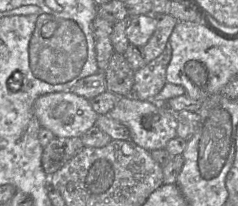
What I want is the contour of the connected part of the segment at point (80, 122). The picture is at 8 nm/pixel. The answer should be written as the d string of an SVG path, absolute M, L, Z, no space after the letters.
M72 91L42 95L34 102L34 115L41 127L49 129L55 137L82 137L98 119L88 99Z

